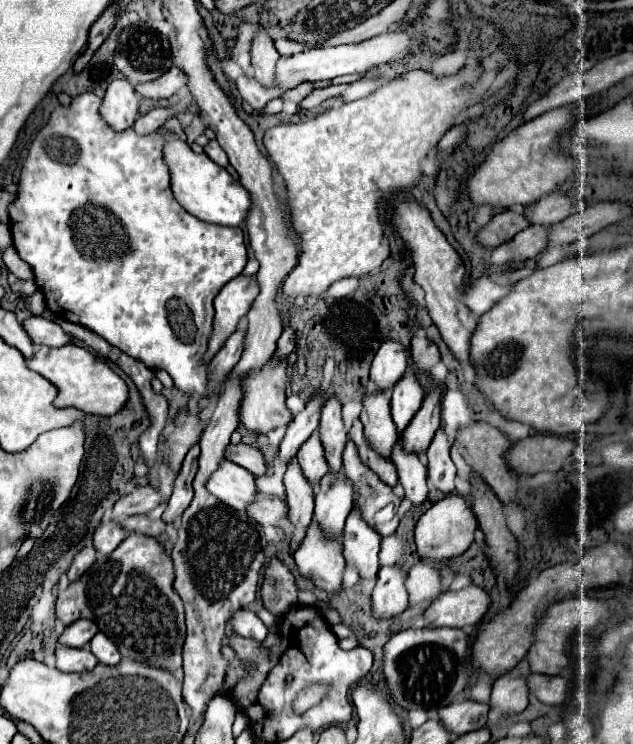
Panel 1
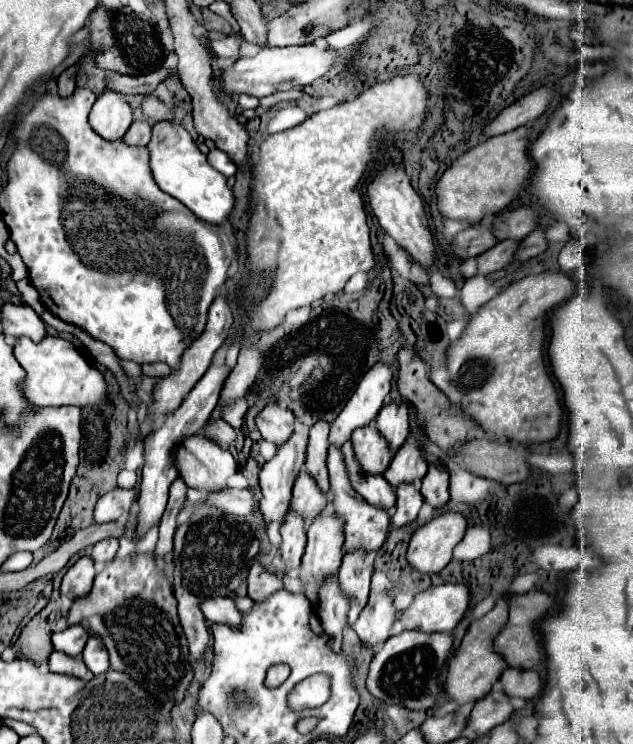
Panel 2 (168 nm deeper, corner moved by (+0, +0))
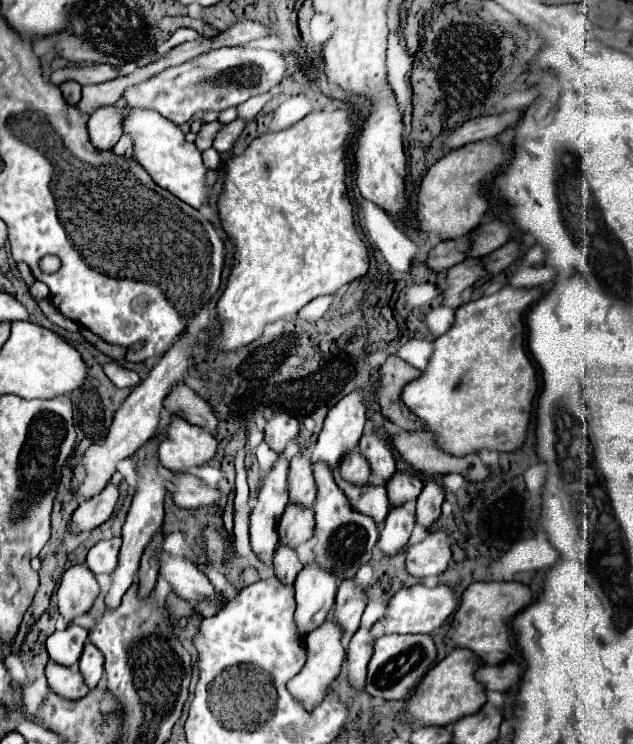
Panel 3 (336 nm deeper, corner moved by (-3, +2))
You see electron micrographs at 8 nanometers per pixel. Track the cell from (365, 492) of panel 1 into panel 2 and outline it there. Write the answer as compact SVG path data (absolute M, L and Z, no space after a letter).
M330 446L328 448L328 472L330 472L330 488L334 492L334 508L336 508L336 514L340 518L344 518L346 526L344 526L344 536L346 536L346 542L344 542L344 552L350 552L350 550L378 550L386 538L388 538L388 532L390 532L390 516L384 508L380 506L372 506L368 502L364 502L364 498L360 498L360 494L356 494L356 490L352 490L352 482L348 478L348 470L344 466L344 456L340 454L340 446Z

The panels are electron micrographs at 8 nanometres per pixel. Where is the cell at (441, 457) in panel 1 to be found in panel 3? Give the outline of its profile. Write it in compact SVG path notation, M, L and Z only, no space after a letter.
M427 482L417 498L417 512L415 512L417 524L429 530L431 524L441 514L441 504L443 504L443 488L437 482Z

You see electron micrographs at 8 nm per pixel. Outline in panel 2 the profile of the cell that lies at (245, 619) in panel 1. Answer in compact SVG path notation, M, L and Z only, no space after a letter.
M208 598L202 604L202 612L210 622L228 624L230 628L242 626L242 612L236 608L234 600L230 598Z

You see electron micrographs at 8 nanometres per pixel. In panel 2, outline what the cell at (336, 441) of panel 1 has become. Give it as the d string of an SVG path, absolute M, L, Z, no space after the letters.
M318 420L310 428L310 442L306 450L306 470L316 478L318 486L322 492L328 492L330 482L328 482L328 468L326 468L326 456L328 456L328 430L330 424L326 420Z

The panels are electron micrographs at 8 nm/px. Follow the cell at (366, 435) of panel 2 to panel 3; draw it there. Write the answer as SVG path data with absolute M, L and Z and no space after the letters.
M353 450L351 454L347 454L339 466L341 470L341 476L343 480L351 482L351 484L367 484L369 482L369 476L371 476L371 470L369 470L369 464L367 460L359 454L359 450Z

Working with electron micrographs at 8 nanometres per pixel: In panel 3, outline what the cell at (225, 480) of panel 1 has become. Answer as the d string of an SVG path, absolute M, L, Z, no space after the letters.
M173 414L165 428L159 426L155 438L161 438L157 448L159 462L171 472L185 472L191 466L201 466L217 452L217 440L209 432Z

